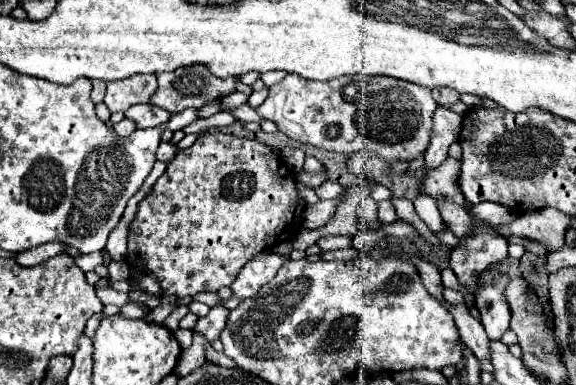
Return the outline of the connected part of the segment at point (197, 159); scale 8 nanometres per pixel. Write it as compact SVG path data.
M206 132L206 134L200 134L198 140L188 148L188 150L182 150L174 156L174 160L168 164L166 172L156 180L154 184L154 192L140 204L138 208L138 214L136 214L136 220L132 222L130 226L130 236L128 236L128 264L134 266L134 268L146 268L150 270L164 294L172 294L172 296L178 296L178 298L186 298L186 296L194 296L198 292L214 292L222 286L230 286L236 278L236 274L240 272L240 268L252 260L256 254L268 250L270 246L278 244L278 242L284 242L284 240L292 240L296 238L296 234L300 232L302 228L302 214L304 214L304 208L306 208L306 202L304 198L298 194L296 186L294 186L294 176L292 176L292 170L284 164L284 160L280 158L280 152L274 150L272 146L260 142L260 140L254 140L254 138L236 138L236 136L230 136L230 134L222 134L222 132Z

